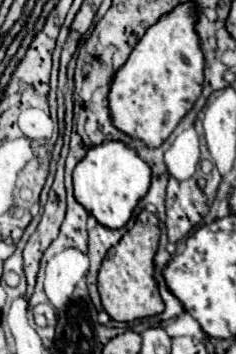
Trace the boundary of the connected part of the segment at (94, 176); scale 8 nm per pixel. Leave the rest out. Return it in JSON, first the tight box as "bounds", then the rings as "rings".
{"bounds":[73,142,151,228],"rings":[[[103,142],[93,146],[73,170],[75,200],[105,228],[123,228],[137,202],[147,194],[151,184],[151,168],[123,142]]]}

